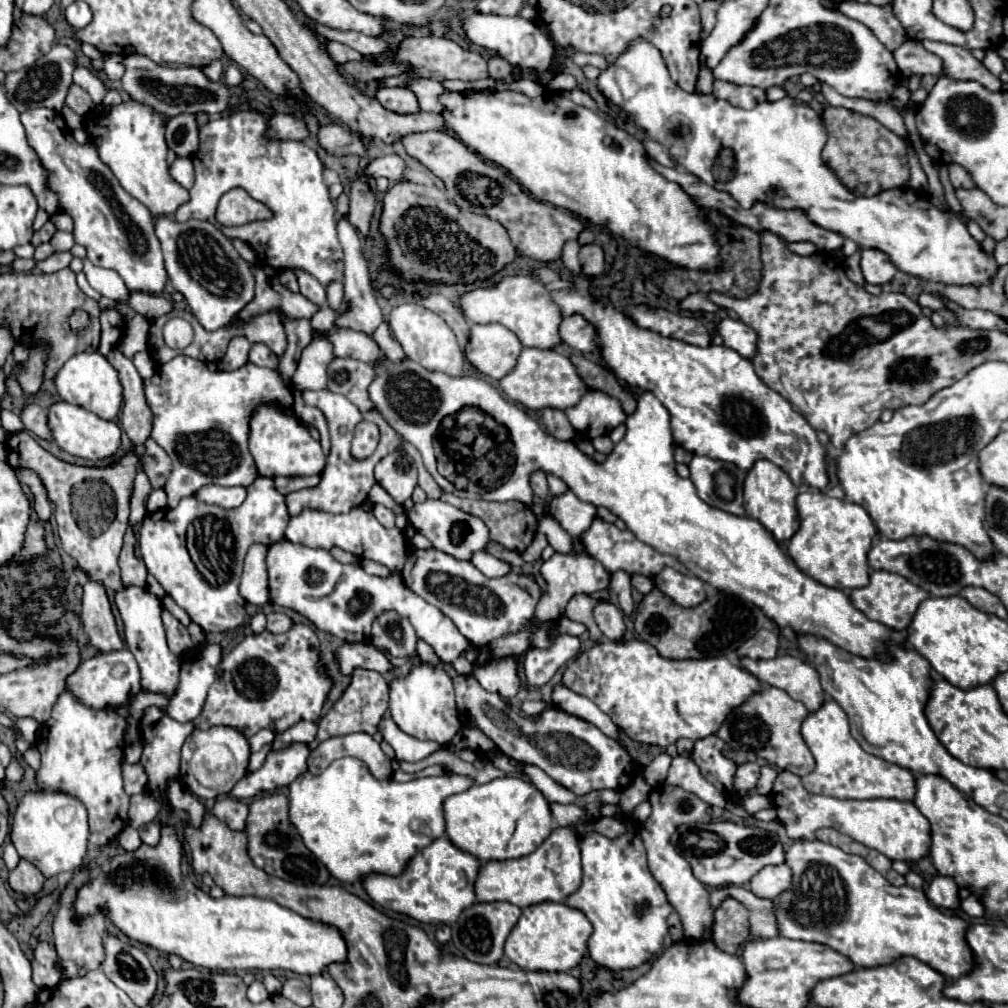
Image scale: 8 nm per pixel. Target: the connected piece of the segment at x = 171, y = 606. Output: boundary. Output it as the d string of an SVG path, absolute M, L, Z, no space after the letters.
M164 596L162 606L164 606L164 608L166 608L166 610L168 610L168 612L170 612L174 618L178 618L178 620L180 620L184 626L188 626L188 624L190 624L188 614L186 614L186 612L184 612L184 610L182 610L182 608L180 608L180 606L178 606L178 604L176 604L176 602L170 598L170 596Z

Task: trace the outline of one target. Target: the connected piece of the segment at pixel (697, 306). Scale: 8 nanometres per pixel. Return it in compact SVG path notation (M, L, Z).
M694 292L694 294L690 294L684 302L680 302L680 308L682 308L682 310L704 310L704 312L718 312L718 310L724 310L730 318L738 318L738 314L736 314L734 310L728 310L728 308L718 306L718 304L712 302L710 296L704 294L704 292Z

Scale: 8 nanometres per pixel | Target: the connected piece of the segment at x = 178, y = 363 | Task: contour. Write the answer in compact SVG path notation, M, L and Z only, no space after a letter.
M176 356L162 364L152 378L144 380L146 402L154 414L152 440L166 450L172 460L172 474L164 486L168 508L182 498L194 496L202 486L250 486L258 476L252 454L248 452L248 420L260 402L278 402L280 412L290 414L318 428L324 454L330 452L328 422L320 410L302 402L300 390L284 386L276 370L260 368L252 362L234 372L210 372L204 362Z

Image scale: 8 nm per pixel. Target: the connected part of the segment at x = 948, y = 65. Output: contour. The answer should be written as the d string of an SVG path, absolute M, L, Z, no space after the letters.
M922 40L924 48L936 56L942 58L944 62L944 76L956 78L956 80L974 80L980 82L984 88L992 92L1002 90L1002 82L998 76L990 74L980 60L972 56L970 50L952 46L952 44L942 44L942 42L932 42L932 40Z

